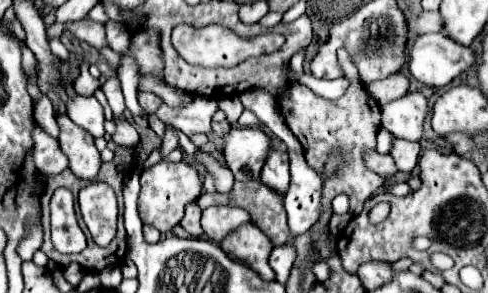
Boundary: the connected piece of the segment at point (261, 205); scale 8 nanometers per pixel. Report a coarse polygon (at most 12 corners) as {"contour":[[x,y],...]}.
{"contour":[[259,180],[203,194],[201,210],[245,208],[273,246],[291,238],[283,198]]}

